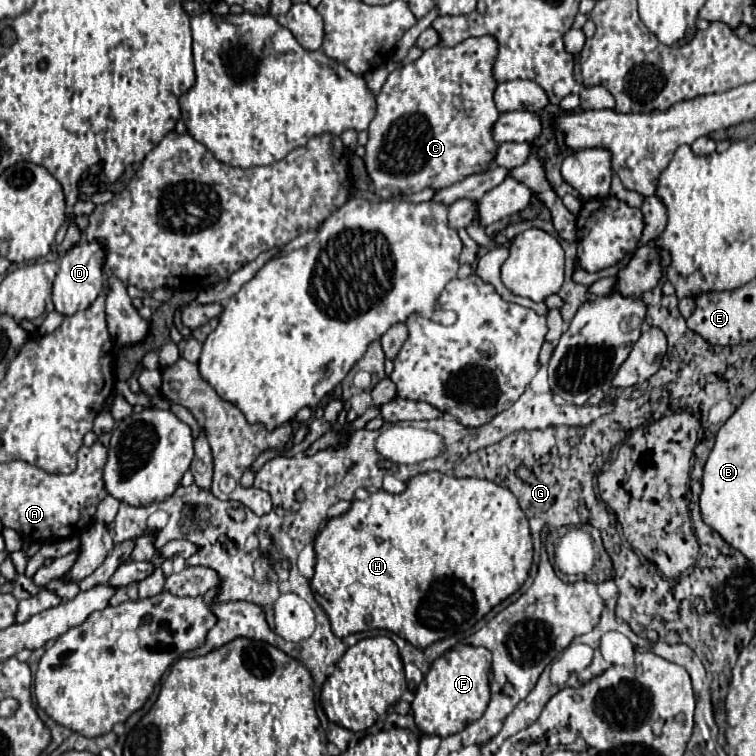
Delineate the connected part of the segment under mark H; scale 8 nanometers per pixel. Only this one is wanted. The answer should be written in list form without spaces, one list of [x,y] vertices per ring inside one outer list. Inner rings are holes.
[[[431,471],[431,473],[419,473],[411,477],[407,483],[407,491],[401,495],[391,495],[379,489],[371,493],[369,499],[365,501],[355,499],[351,509],[345,515],[329,519],[327,525],[319,531],[319,535],[315,537],[315,553],[317,553],[317,565],[315,565],[315,575],[311,579],[311,589],[319,595],[321,607],[327,613],[331,621],[331,629],[337,637],[347,637],[351,633],[369,631],[369,629],[387,629],[399,635],[401,639],[409,641],[413,647],[425,649],[439,639],[453,637],[457,631],[459,633],[469,631],[495,605],[499,605],[503,599],[513,595],[525,583],[529,575],[529,567],[533,561],[533,543],[531,543],[531,533],[529,533],[529,521],[525,513],[521,511],[517,497],[509,489],[499,487],[487,479],[457,479],[439,471]]]

